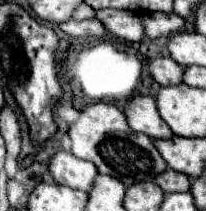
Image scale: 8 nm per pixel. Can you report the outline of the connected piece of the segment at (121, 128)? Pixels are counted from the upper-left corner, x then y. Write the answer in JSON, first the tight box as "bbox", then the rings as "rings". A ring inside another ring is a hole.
{"bbox":[68,103,168,187],"rings":[[[96,103],[86,107],[80,119],[70,125],[68,135],[72,139],[72,153],[76,157],[92,161],[100,173],[120,179],[126,187],[142,181],[156,181],[156,177],[168,169],[166,161],[154,145],[154,139],[132,131],[126,115],[112,103]]]}

